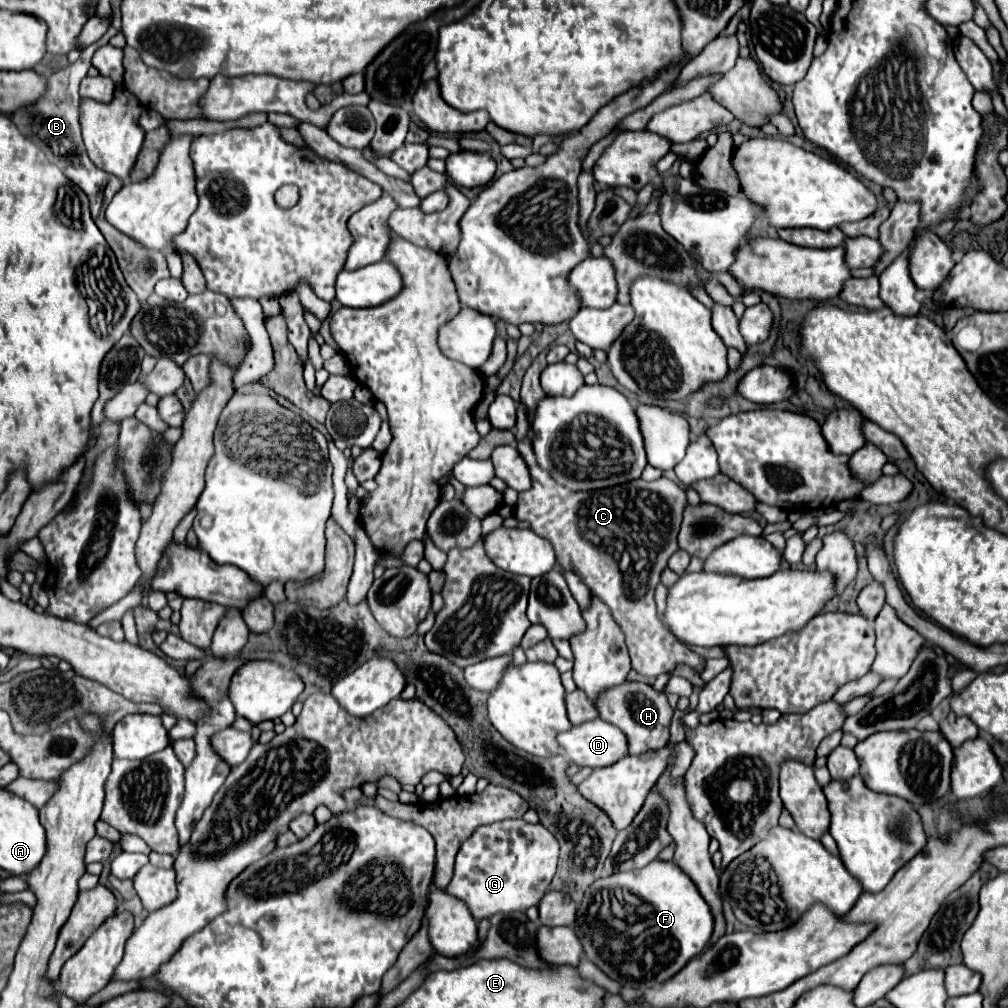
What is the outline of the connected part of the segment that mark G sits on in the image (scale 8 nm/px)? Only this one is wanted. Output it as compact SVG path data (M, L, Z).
M522 818L486 824L462 844L446 892L462 900L478 922L498 912L526 912L546 894L556 862L558 840L540 824L528 824Z

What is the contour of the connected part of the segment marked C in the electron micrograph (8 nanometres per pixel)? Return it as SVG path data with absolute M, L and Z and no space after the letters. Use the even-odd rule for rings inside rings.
M532 438L518 442L518 452L530 468L532 488L518 492L514 516L526 522L530 530L548 538L556 550L556 566L562 572L574 572L612 612L612 618L626 634L632 668L644 676L672 676L680 664L696 670L700 676L706 658L690 650L674 638L672 632L658 620L654 604L654 588L668 558L678 550L676 536L682 522L682 508L686 506L684 490L668 480L658 478L646 482L642 478L600 490L574 492L560 486L548 472L544 472L532 448ZM626 548L626 570L620 568L620 554Z

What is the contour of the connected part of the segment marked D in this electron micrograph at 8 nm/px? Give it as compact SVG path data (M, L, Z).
M596 718L556 736L560 754L578 768L604 768L626 756L626 736L622 730Z

